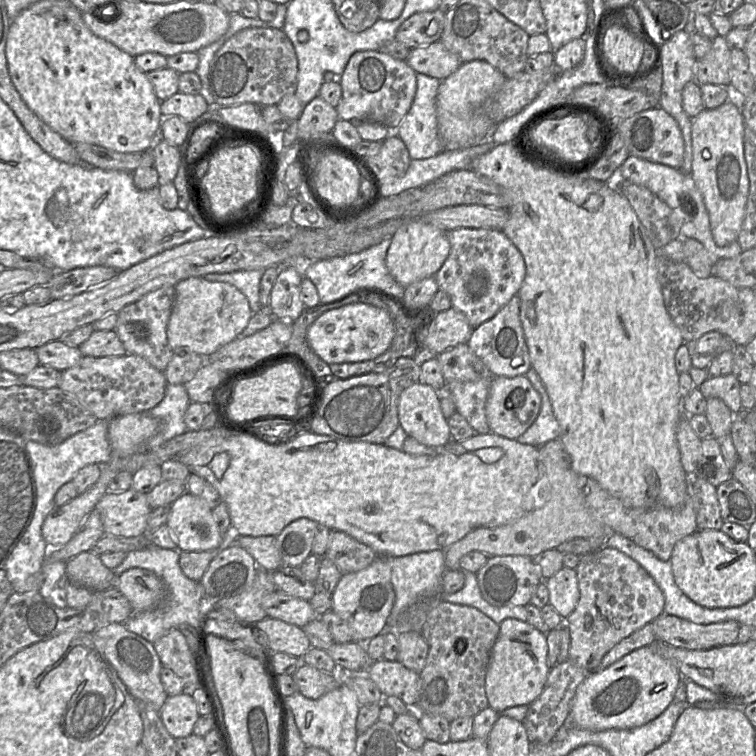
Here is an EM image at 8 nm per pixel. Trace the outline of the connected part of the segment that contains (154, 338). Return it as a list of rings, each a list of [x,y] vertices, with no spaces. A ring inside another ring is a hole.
[[[164,285],[142,298],[128,304],[118,312],[115,332],[122,341],[127,353],[143,357],[152,366],[164,371],[173,355],[167,339],[167,325],[174,304],[175,286]]]

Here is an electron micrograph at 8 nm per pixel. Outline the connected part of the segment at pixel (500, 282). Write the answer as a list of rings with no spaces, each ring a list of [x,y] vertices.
[[[458,228],[446,233],[450,253],[435,274],[435,279],[439,290],[450,297],[452,307],[461,311],[474,328],[492,318],[518,294],[526,274],[525,261],[501,230]]]

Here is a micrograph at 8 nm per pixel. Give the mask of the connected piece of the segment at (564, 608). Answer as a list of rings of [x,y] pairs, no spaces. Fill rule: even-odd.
[[[562,567],[544,582],[549,591],[549,604],[565,620],[575,610],[580,598],[576,570]]]

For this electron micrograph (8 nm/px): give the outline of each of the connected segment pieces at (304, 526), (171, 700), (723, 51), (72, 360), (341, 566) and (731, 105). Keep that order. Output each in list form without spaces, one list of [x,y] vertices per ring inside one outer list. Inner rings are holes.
[[[299,518],[276,536],[283,566],[299,567],[312,553],[312,544],[318,526],[319,524],[311,519]]]
[[[190,691],[168,696],[159,710],[159,715],[173,738],[183,738],[192,734],[194,724],[200,716]]]
[[[717,35],[712,39],[709,53],[695,63],[695,81],[702,84],[730,86],[730,56],[731,48],[725,37]]]
[[[61,340],[51,341],[34,349],[39,359],[39,365],[50,366],[64,371],[75,366],[83,357],[79,347],[70,346]]]
[[[331,530],[325,556],[342,575],[367,568],[379,555],[369,546],[342,531]]]
[[[729,100],[718,108],[704,109],[691,119],[692,178],[703,196],[713,239],[725,247],[738,239],[749,195],[741,103]]]

